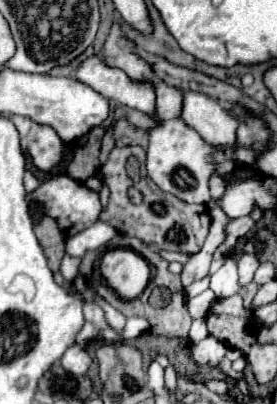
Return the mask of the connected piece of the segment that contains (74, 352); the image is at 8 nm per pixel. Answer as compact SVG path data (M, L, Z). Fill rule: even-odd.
M75 344L75 346L71 346L71 350L67 350L67 354L63 354L61 366L69 374L85 374L91 366L91 356L79 344Z

